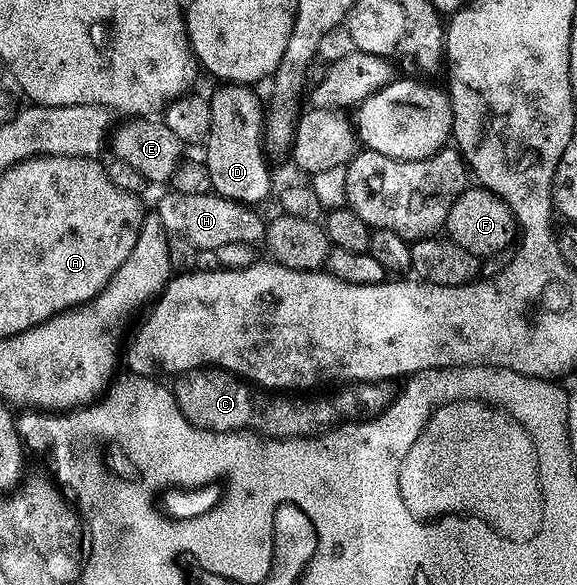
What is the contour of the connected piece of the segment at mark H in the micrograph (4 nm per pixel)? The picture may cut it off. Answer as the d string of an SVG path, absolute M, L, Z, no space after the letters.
M177 190L160 197L155 212L166 232L183 238L201 250L217 250L224 244L251 242L258 244L264 240L266 220L261 219L258 210L238 201L227 200L212 192L195 195Z

